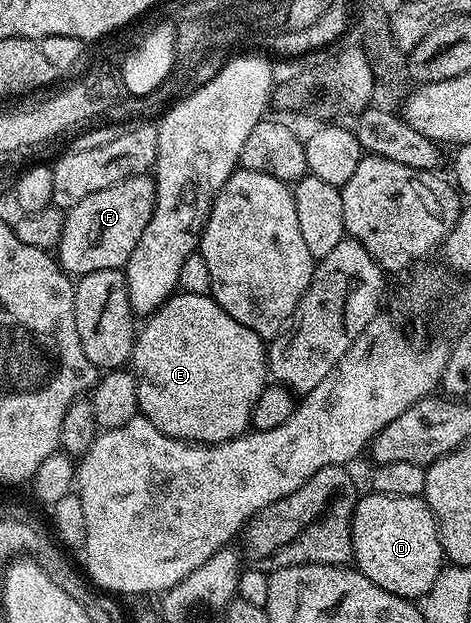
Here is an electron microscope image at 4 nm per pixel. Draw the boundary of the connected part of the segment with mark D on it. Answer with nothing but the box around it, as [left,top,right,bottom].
[351,493,445,600]

